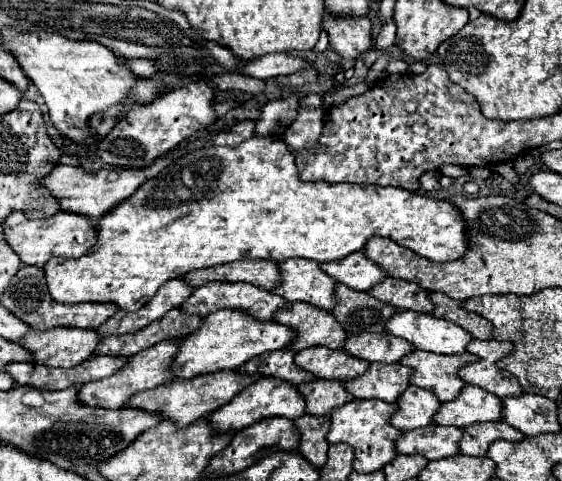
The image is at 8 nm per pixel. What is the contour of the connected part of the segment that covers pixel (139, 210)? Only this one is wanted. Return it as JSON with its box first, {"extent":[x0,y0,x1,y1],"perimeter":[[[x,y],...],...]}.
{"extent":[43,137,467,311],"perimeter":[[[251,137],[251,139],[243,141],[239,147],[209,145],[209,147],[203,147],[203,149],[197,149],[197,151],[191,151],[191,153],[183,155],[177,163],[171,163],[169,167],[165,167],[157,177],[147,179],[127,201],[115,205],[113,211],[107,211],[107,215],[103,215],[101,219],[97,219],[95,221],[95,231],[97,231],[97,243],[83,257],[79,257],[79,259],[51,259],[43,267],[49,295],[57,303],[63,303],[63,305],[75,305],[75,303],[115,303],[123,311],[139,311],[157,293],[157,289],[161,285],[165,285],[169,279],[183,277],[185,273],[189,273],[193,269],[207,269],[207,267],[231,263],[231,261],[237,261],[237,259],[247,259],[247,257],[249,259],[271,259],[271,261],[283,261],[283,259],[289,259],[289,257],[303,257],[303,259],[311,259],[311,261],[319,261],[319,263],[323,263],[323,261],[335,261],[335,259],[343,259],[343,257],[347,257],[347,255],[351,255],[355,251],[361,251],[361,247],[373,235],[389,237],[395,243],[399,243],[401,247],[407,247],[407,249],[415,251],[415,255],[425,257],[429,261],[437,261],[437,263],[455,261],[467,249],[465,225],[461,221],[459,211],[455,211],[455,207],[449,201],[429,199],[425,195],[411,193],[411,191],[401,189],[401,187],[351,185],[351,183],[327,183],[327,181],[309,181],[309,183],[305,183],[305,181],[299,179],[299,171],[295,167],[293,153],[287,149],[287,145],[283,141],[273,139],[273,137]]]}

